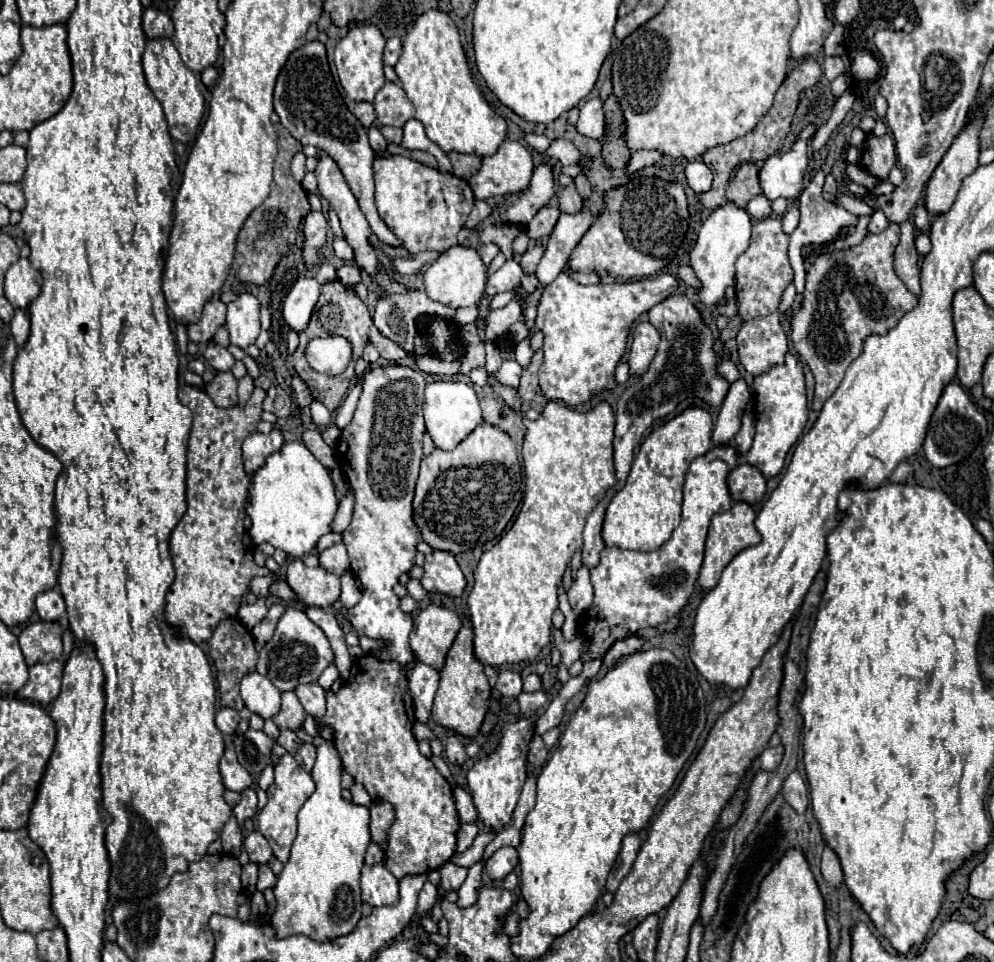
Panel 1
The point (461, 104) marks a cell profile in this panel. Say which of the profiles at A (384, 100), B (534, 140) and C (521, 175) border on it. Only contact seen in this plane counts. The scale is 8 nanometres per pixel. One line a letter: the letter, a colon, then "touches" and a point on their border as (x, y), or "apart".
A: touches (408, 98)
B: apart
C: touches (497, 150)

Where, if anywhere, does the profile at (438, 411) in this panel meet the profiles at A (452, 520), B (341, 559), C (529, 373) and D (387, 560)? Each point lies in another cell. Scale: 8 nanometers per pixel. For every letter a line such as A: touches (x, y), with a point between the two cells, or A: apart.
A: touches (459, 442)
B: apart
C: apart
D: touches (422, 409)

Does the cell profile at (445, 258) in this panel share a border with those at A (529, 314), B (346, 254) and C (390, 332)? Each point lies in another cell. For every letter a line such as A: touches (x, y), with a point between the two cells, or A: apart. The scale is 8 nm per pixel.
A: apart
B: apart
C: touches (438, 301)

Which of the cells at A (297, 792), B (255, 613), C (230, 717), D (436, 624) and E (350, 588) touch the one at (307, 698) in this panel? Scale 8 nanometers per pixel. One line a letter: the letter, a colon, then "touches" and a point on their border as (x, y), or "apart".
A: apart
B: apart
C: apart
D: apart
E: apart

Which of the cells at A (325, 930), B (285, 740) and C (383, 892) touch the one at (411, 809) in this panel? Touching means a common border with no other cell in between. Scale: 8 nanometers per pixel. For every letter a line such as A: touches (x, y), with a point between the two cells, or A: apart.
A: touches (337, 753)
B: apart
C: touches (390, 871)

